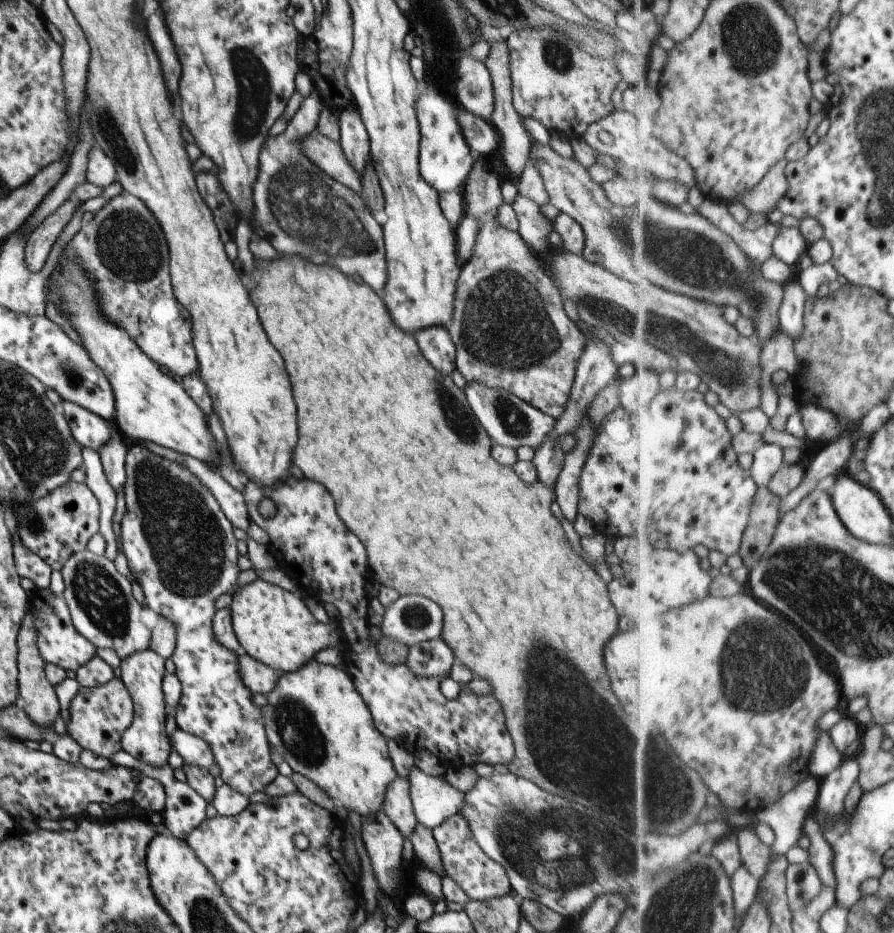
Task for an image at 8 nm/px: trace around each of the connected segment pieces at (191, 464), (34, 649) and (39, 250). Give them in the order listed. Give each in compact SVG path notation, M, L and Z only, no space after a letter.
M141 441L139 444L149 449L152 453L161 458L179 463L184 466L199 482L211 493L217 504L221 507L221 512L235 528L241 528L247 534L250 525L248 508L243 498L242 492L232 488L219 472L210 469L204 462L189 455L184 455L150 442Z
M27 604L27 610L21 619L16 638L16 665L18 668L16 685L19 698L18 703L33 724L38 724L40 727L52 728L54 719L59 714L59 703L57 702L52 684L45 678L45 662L41 658L38 646L36 645L36 628L34 627L33 620L32 614L29 613L29 604Z
M77 198L64 200L30 232L24 246L24 261L31 272L39 272L43 268L52 244L82 203Z

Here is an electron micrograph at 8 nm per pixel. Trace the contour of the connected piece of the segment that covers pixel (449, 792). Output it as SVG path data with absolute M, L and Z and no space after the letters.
M414 765L409 768L410 801L417 823L432 829L457 815L464 805L464 793L451 786L443 775L428 775Z

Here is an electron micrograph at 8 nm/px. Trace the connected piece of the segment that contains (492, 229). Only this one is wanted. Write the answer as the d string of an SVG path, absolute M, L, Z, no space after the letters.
M477 159L472 164L471 170L468 172L461 188L462 203L464 206L463 216L470 218L476 222L477 232L475 233L475 244L471 249L470 257L467 262L460 268L460 273L456 282L454 299L452 302L452 317L447 324L449 336L453 341L455 347L454 366L462 374L466 382L477 381L486 384L488 387L503 389L511 394L517 396L522 401L536 407L543 414L548 414L550 417L556 419L562 415L566 402L570 395L570 388L574 379L574 368L581 356L584 347L584 336L575 325L575 322L569 318L564 311L562 305L562 294L556 282L544 271L540 265L538 258L525 246L517 231L507 230L503 228L496 219L497 209L501 206L502 196L500 193L500 178L495 171L488 169L483 160Z

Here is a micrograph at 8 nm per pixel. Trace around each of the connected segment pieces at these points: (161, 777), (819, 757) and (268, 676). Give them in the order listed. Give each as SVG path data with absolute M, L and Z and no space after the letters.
M121 749L111 754L107 759L113 766L121 765L134 769L139 772L141 776L145 775L146 777L154 778L157 782L162 784L166 799L161 811L161 816L163 818L162 822L166 828L166 834L173 836L173 838L176 838L178 841L185 840L189 832L205 819L205 808L207 808L207 802L205 802L203 798L201 798L186 782L177 782L172 773L172 769L167 765L167 763L162 765L147 764L133 758L130 754L123 752Z
M830 730L821 731L814 752L810 756L810 774L821 781L840 767L845 759L843 753L835 746Z
M247 653L236 658L239 678L251 694L262 694L275 688L278 673L253 660Z

